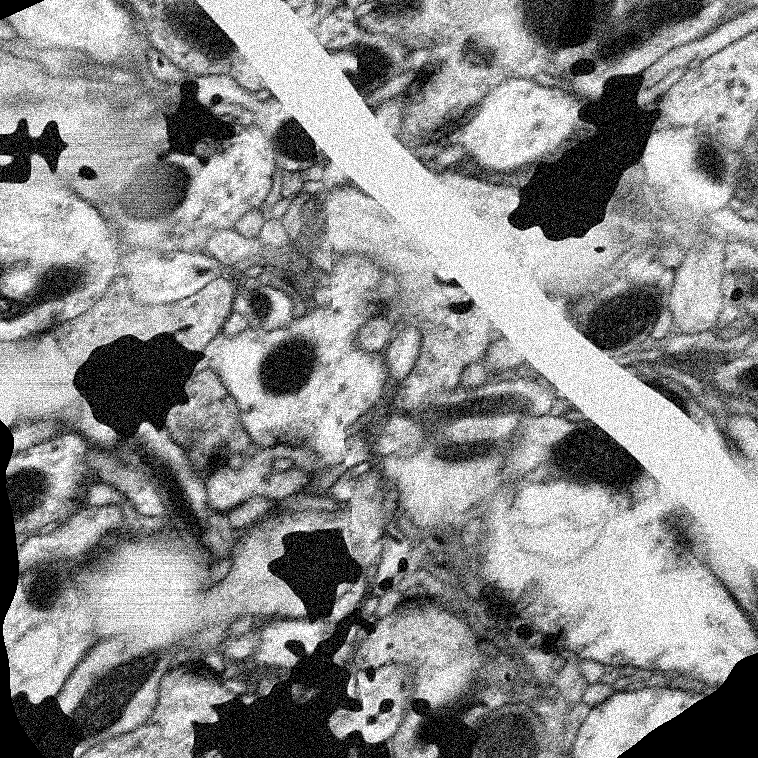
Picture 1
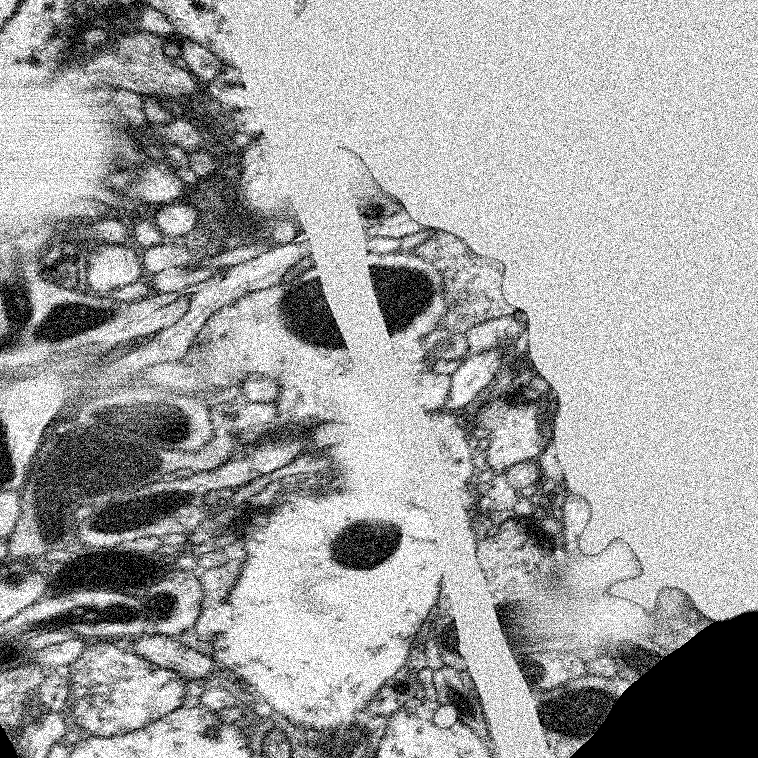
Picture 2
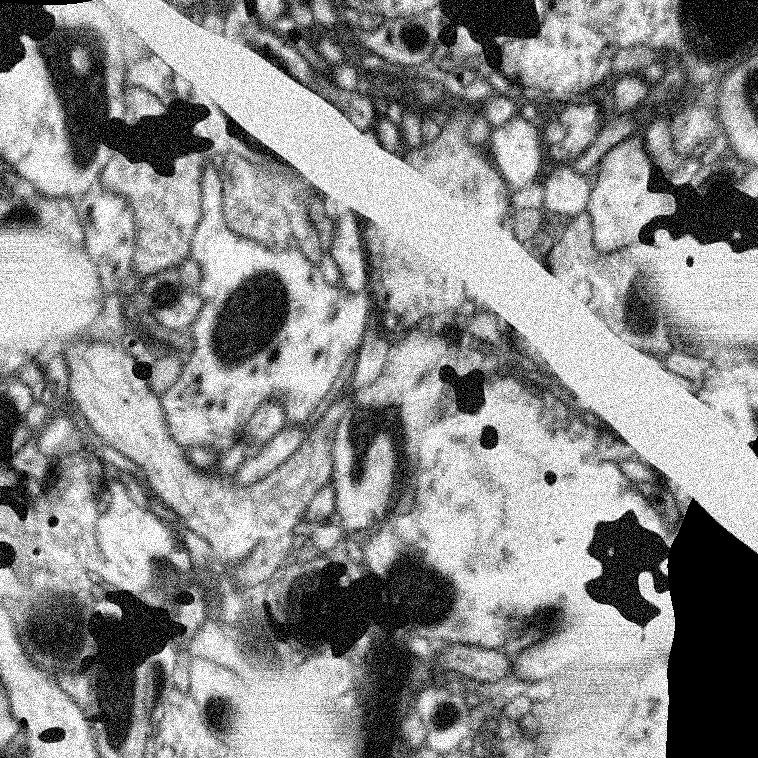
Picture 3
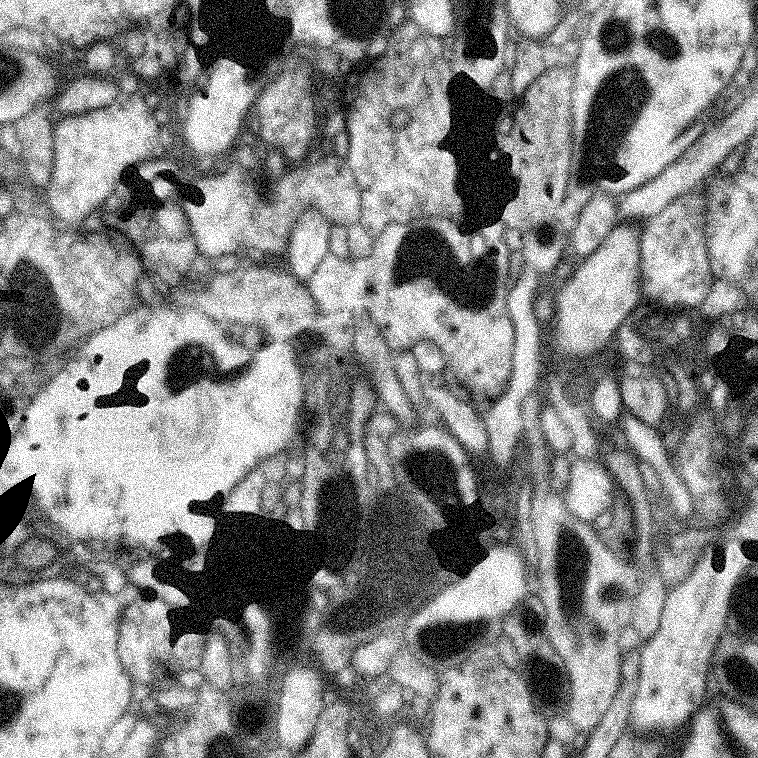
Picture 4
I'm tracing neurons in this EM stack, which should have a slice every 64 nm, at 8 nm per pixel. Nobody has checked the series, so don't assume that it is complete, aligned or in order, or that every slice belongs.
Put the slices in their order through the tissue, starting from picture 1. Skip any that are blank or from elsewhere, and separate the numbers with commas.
1, 3, 4, 2

